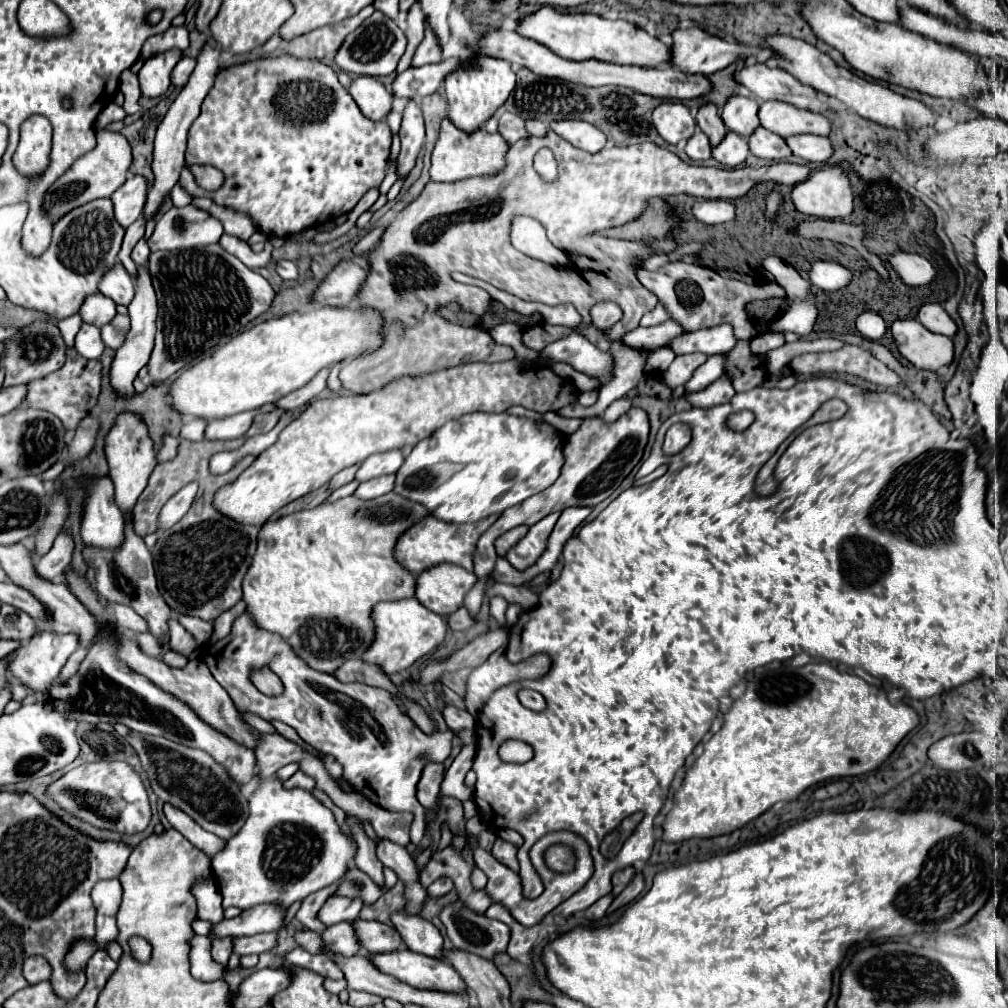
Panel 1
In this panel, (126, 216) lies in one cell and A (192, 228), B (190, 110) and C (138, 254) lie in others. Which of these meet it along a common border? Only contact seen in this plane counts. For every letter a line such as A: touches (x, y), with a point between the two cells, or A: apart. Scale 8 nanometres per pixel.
A: apart
B: touches (146, 200)
C: apart

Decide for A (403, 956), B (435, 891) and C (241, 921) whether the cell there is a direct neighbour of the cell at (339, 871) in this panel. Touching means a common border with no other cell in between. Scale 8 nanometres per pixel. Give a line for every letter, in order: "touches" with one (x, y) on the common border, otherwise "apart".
A: apart
B: apart
C: touches (265, 904)

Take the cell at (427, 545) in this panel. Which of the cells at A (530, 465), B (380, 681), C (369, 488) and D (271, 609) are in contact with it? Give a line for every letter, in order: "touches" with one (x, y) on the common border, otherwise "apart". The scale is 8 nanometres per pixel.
A: touches (455, 523)
B: apart
C: apart
D: touches (397, 541)

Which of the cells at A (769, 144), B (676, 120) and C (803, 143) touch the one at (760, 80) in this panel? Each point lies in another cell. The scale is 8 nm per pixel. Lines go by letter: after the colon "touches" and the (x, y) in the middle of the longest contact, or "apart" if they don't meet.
A: apart
B: apart
C: apart

